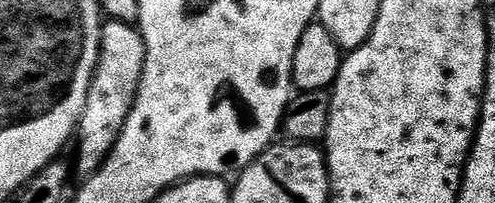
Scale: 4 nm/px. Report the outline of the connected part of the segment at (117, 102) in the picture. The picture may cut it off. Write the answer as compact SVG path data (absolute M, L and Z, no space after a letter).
M118 19L103 22L98 64L90 82L88 101L84 105L82 120L79 121L76 132L78 167L83 171L83 176L93 175L116 145L128 121L128 113L138 96L145 64L144 37L135 24L121 23Z

